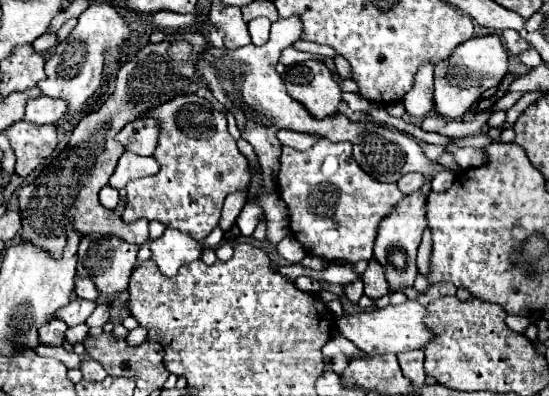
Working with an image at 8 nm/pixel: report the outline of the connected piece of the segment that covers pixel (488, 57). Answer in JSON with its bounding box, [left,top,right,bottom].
[434,34,508,118]

